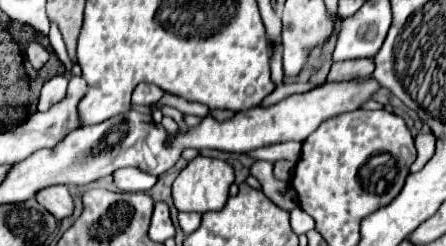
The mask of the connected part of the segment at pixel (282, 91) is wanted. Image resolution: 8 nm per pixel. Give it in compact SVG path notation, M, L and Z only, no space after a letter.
M294 82L294 84L280 84L278 88L274 88L274 92L270 94L270 96L266 96L264 98L264 102L260 104L262 108L268 108L268 106L274 106L276 102L280 102L280 100L284 100L286 96L290 96L290 94L296 94L296 92L306 92L306 90L310 90L310 88L314 88L314 84L310 84L310 82Z

